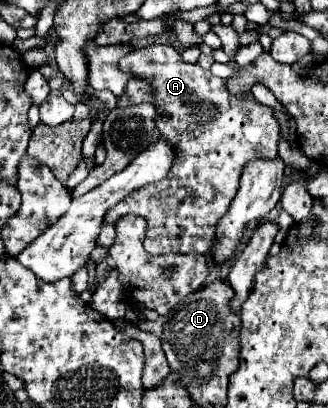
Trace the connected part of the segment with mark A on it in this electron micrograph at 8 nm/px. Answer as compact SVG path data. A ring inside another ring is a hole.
M152 44L134 50L120 64L124 70L132 70L134 76L152 84L160 136L172 140L176 146L176 162L168 178L132 192L106 214L106 222L116 224L124 216L142 216L148 222L146 252L210 256L216 222L236 196L244 166L254 158L278 156L280 128L274 110L256 102L252 94L248 98L232 98L224 90L222 78L184 62L180 52L170 44Z

